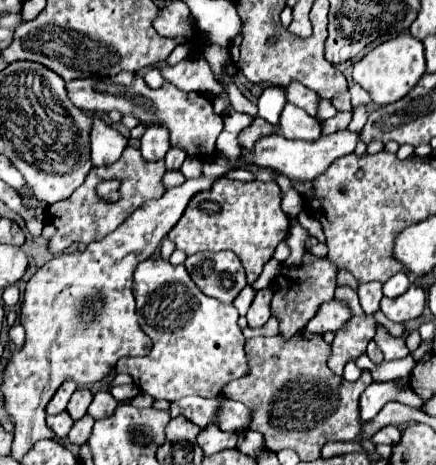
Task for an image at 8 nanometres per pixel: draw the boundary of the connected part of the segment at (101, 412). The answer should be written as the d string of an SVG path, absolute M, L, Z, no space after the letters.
M98 391L94 395L94 401L88 407L88 415L92 415L94 419L102 419L114 413L116 407L118 407L118 401L110 395L110 391Z

